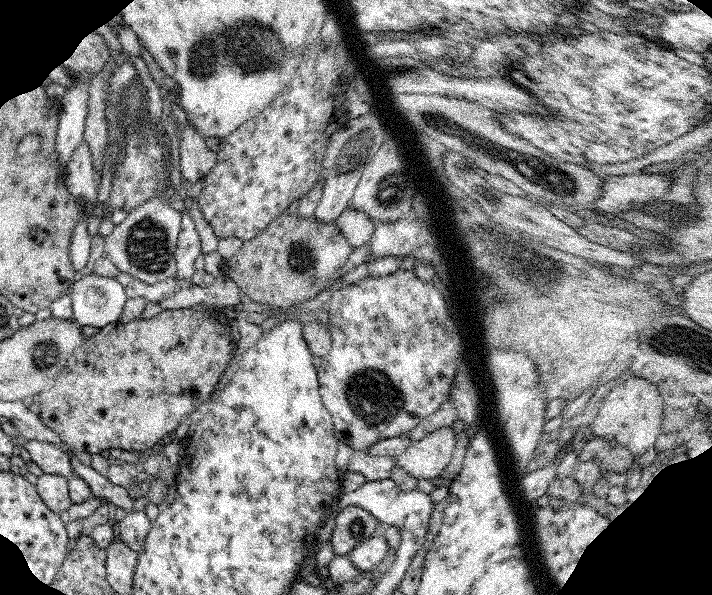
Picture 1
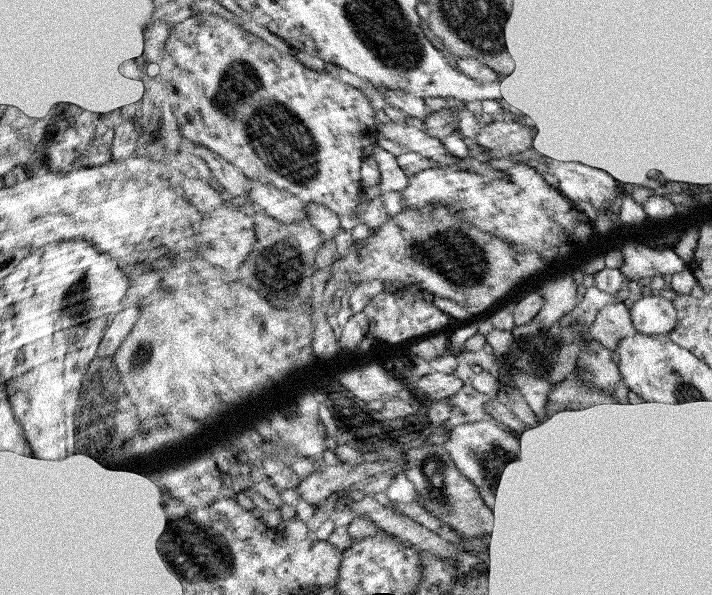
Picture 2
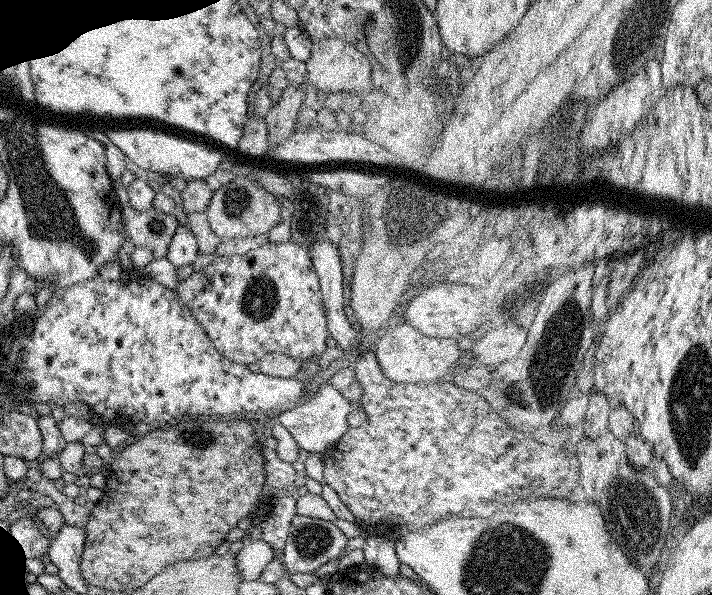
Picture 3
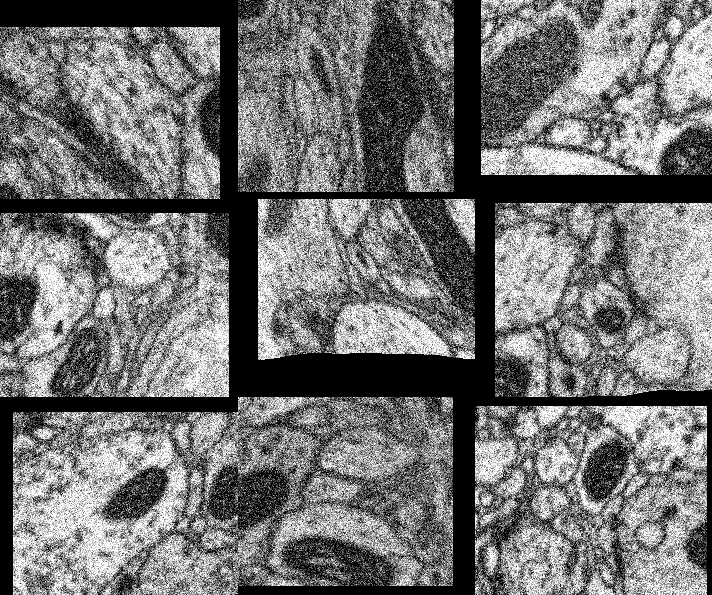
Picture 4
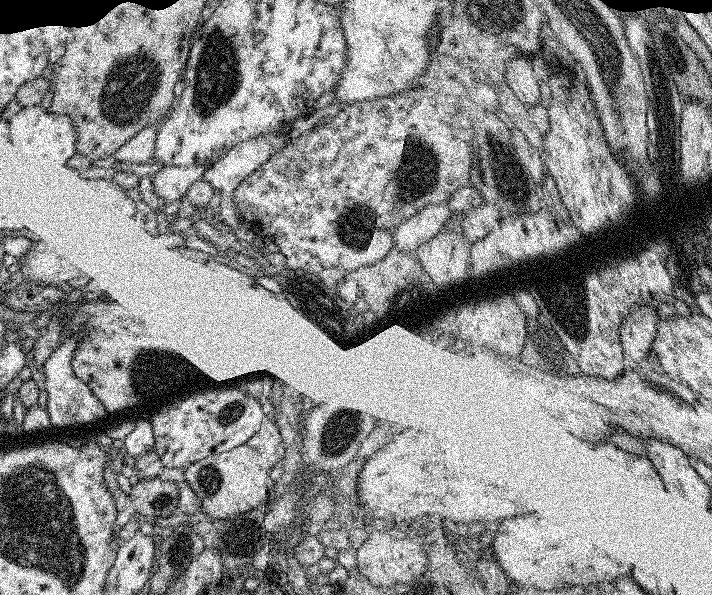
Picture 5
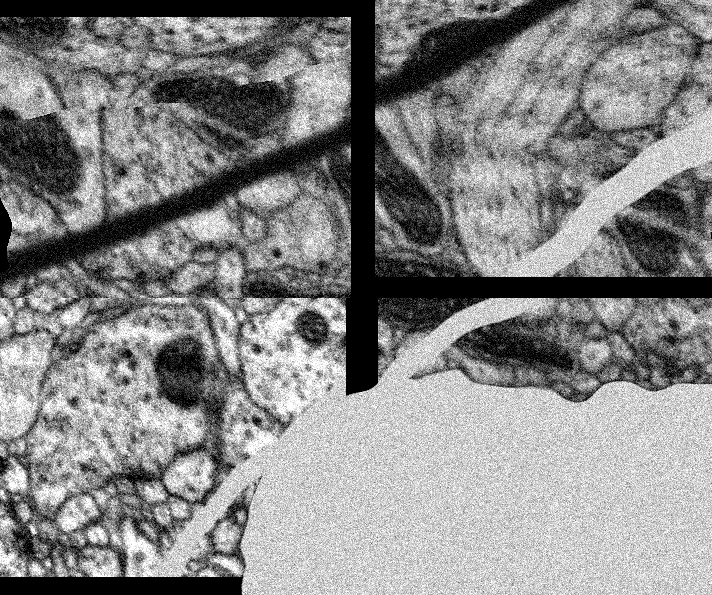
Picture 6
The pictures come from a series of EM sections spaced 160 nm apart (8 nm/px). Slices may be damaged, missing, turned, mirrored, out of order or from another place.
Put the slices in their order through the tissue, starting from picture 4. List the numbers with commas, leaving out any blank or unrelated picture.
4, 1, 3, 6, 5, 2

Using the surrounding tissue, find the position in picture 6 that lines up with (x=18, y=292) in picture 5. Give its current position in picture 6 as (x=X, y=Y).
(x=50, y=432)

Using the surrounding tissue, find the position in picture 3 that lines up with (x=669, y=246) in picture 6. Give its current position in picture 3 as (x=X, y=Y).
(x=366, y=19)

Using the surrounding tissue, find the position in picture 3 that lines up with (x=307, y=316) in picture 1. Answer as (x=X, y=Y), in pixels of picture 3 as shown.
(x=277, y=382)

